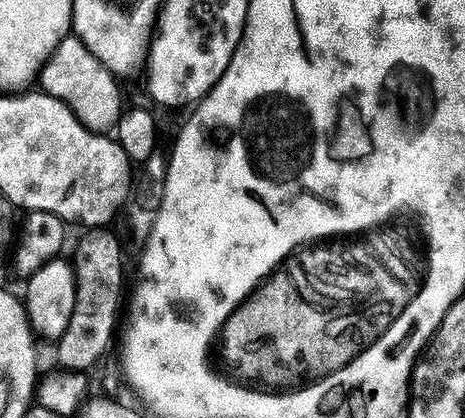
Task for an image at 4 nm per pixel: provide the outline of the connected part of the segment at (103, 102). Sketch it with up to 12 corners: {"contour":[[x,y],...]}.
{"contour":[[70,33],[40,90],[89,131],[109,133],[123,110],[119,79]]}

